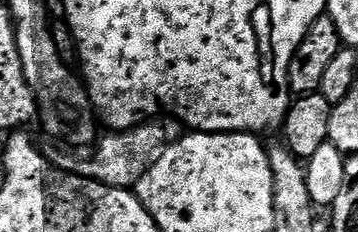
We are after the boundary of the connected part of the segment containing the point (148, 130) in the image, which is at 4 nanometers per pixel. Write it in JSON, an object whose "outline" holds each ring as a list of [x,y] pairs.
{"outline":[[[158,117],[141,123],[129,131],[105,133],[98,138],[91,153],[86,159],[76,159],[68,150],[48,152],[49,160],[61,171],[71,171],[74,175],[82,175],[84,179],[94,179],[108,187],[136,188],[137,182],[147,173],[147,169],[155,162],[161,152],[166,151],[183,134],[181,120],[172,117]]]}

